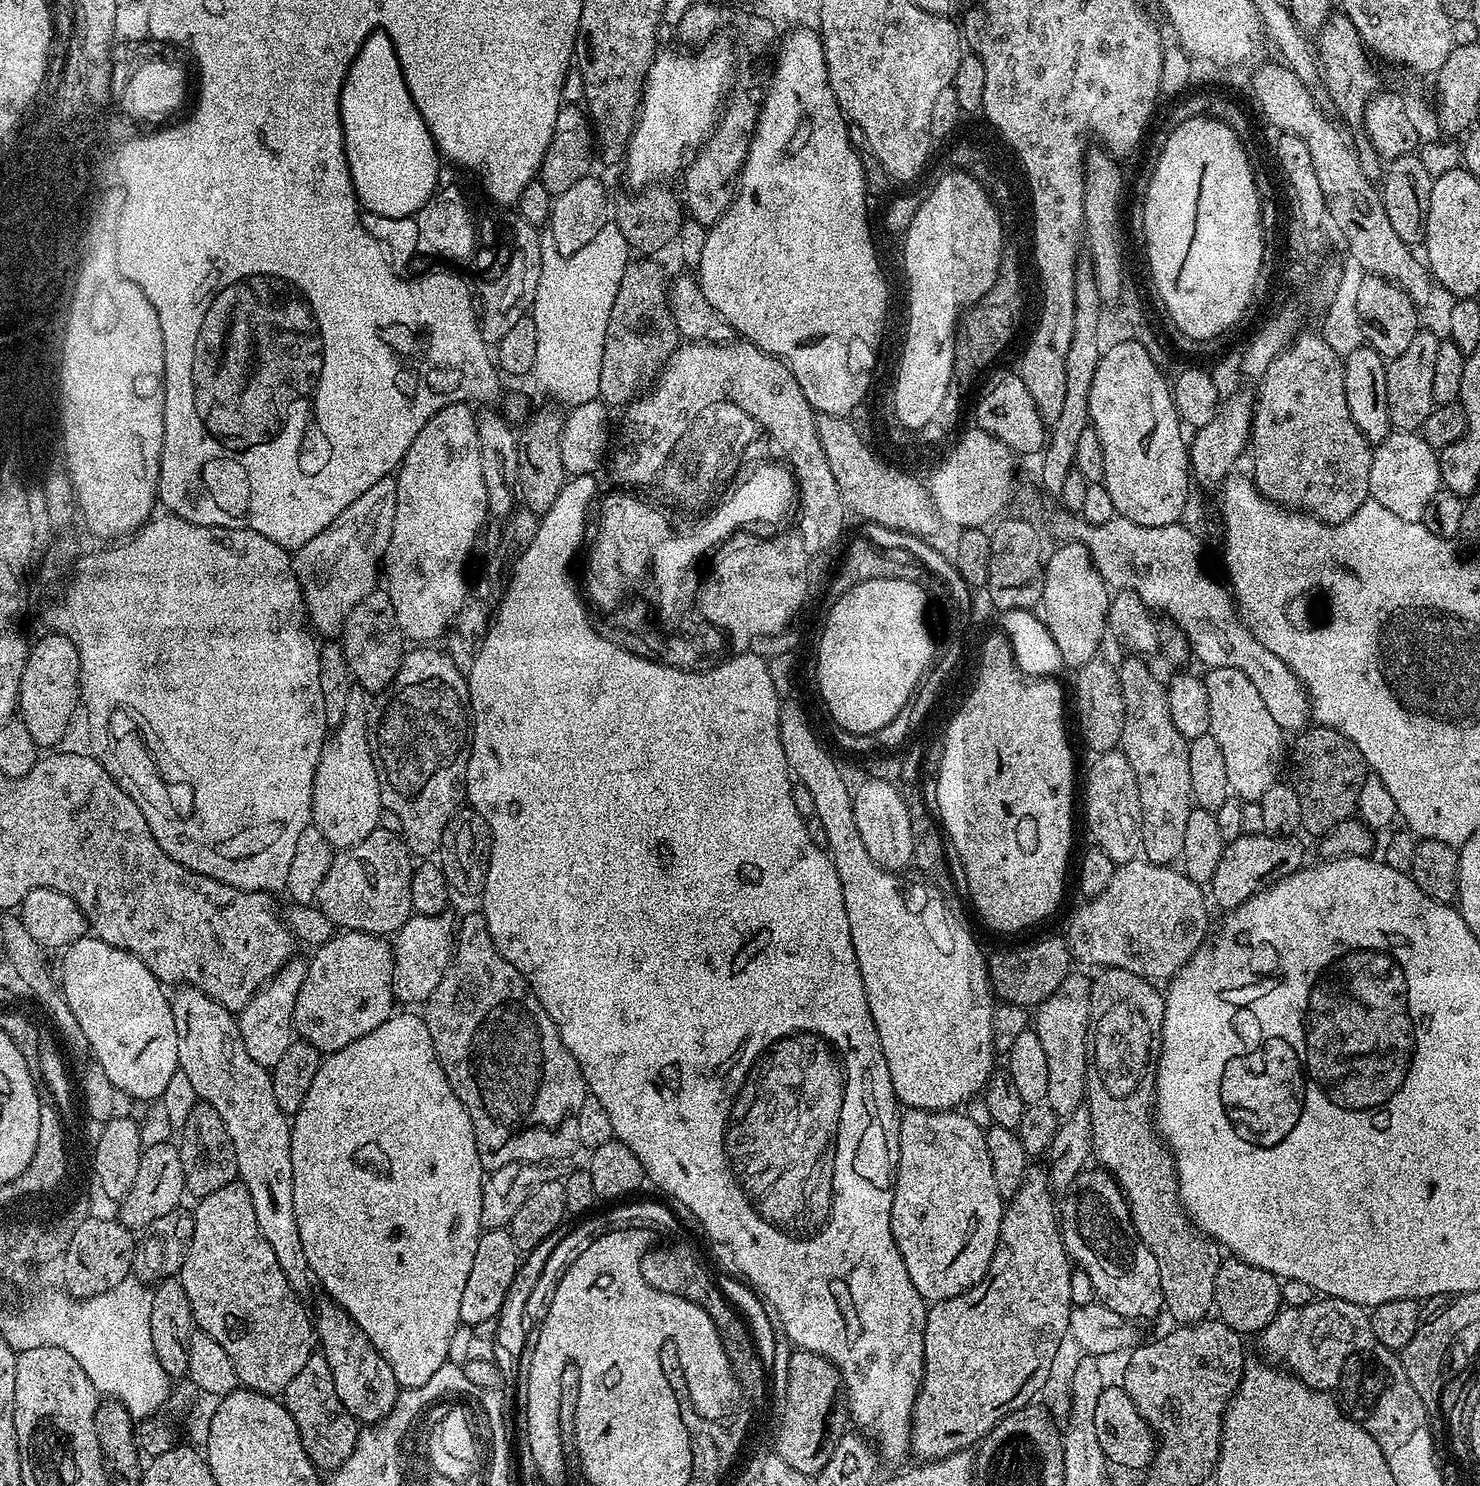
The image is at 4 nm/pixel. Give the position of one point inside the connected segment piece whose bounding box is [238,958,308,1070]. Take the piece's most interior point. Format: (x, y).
(266, 1022)

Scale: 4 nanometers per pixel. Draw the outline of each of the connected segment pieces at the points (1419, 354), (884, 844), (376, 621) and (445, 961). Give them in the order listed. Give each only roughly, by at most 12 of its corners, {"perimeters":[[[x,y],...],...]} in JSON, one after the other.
{"perimeters":[[[1420,330],[1387,361],[1393,429],[1423,429],[1441,337]],[[869,778],[852,794],[858,834],[877,866],[912,864],[914,838],[895,783]],[[387,591],[346,618],[353,681],[383,693],[406,651]],[[451,911],[395,933],[396,999],[423,1005],[452,963]]]}

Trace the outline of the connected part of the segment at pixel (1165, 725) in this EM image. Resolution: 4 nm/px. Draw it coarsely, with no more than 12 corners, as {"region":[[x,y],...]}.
{"region":[[1147,659],[1119,661],[1119,751],[1143,859],[1179,861],[1194,807],[1188,739]]}

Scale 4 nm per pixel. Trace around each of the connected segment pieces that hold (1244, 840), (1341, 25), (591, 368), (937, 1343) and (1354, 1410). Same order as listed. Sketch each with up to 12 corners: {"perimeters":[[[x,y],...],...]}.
{"perimeters":[[[1295,835],[1225,843],[1210,885],[1231,910],[1305,863]],[[1354,22],[1315,33],[1327,99],[1359,129],[1381,85]],[[609,222],[578,254],[541,243],[534,379],[557,405],[600,394],[630,262]],[[1043,1167],[935,1301],[910,1452],[979,1445],[1054,1375],[1074,1268]],[[1358,1304],[1281,1307],[1267,1363],[1340,1407],[1378,1446],[1425,1403]]]}

